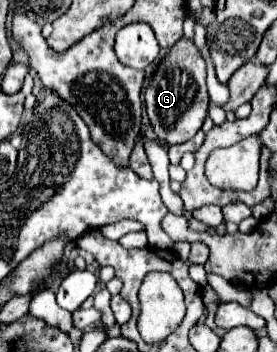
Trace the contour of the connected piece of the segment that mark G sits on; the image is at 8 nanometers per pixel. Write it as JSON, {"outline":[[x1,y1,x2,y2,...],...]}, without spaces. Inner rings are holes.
{"outline":[[178,40,168,56,158,64,146,92,146,112,154,134,160,142,172,146,190,140,208,116,208,92,206,92,206,66,192,40]]}

